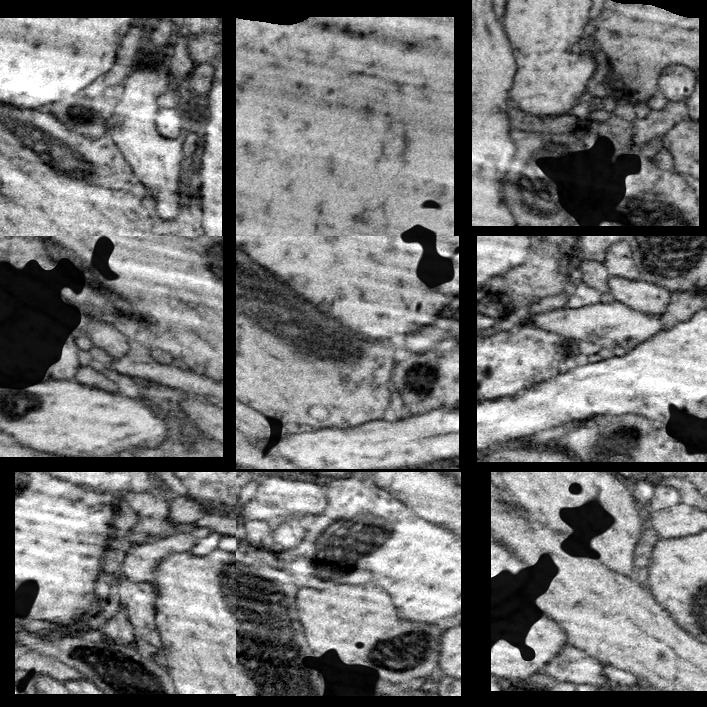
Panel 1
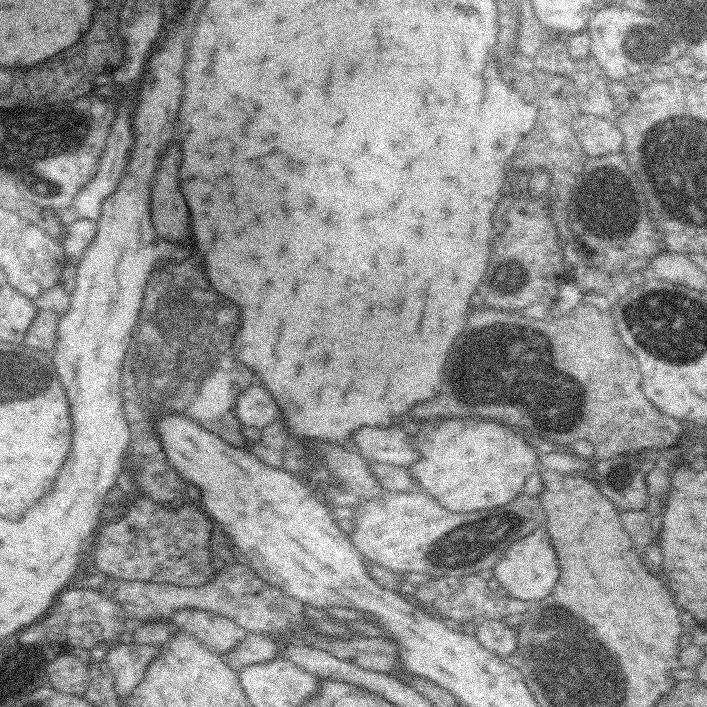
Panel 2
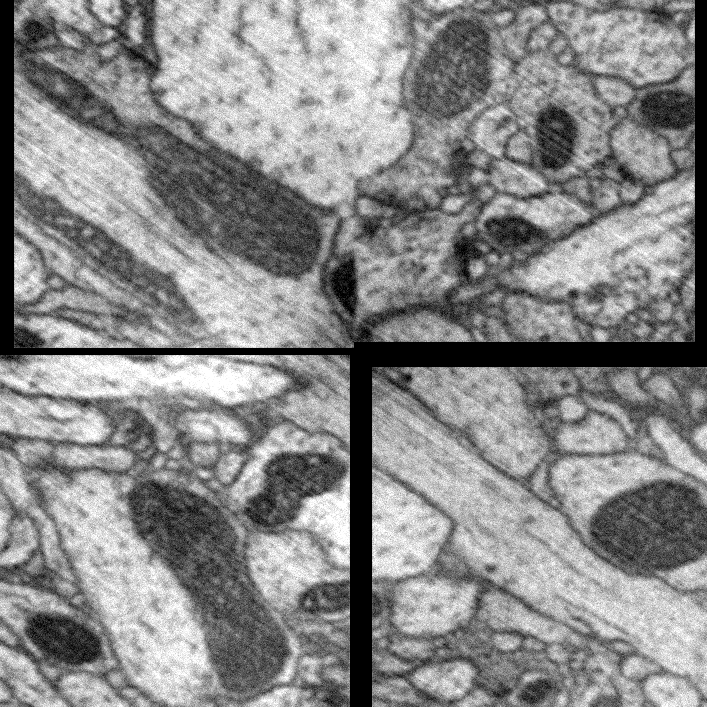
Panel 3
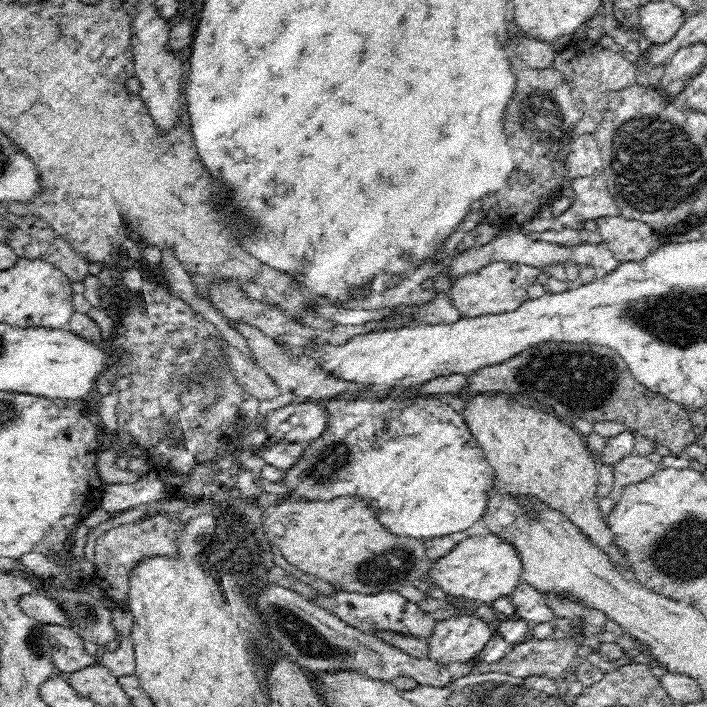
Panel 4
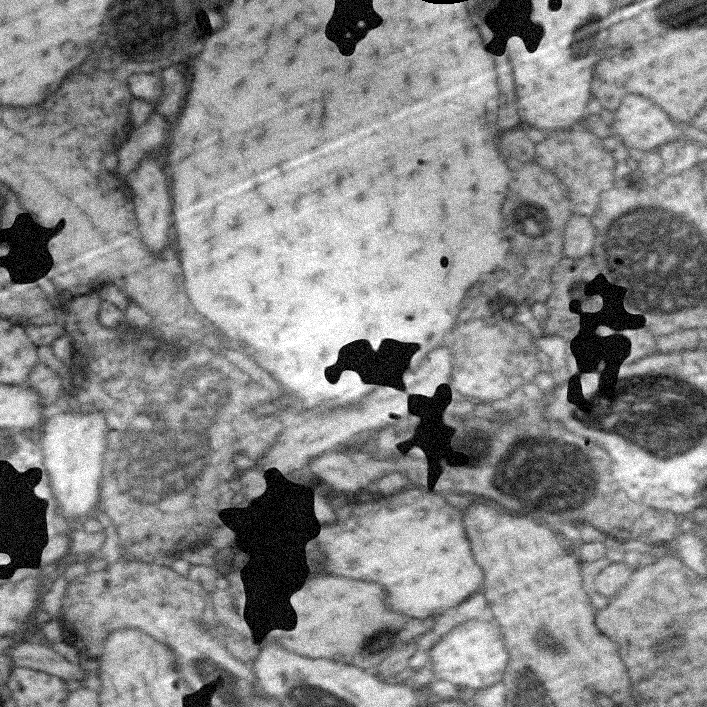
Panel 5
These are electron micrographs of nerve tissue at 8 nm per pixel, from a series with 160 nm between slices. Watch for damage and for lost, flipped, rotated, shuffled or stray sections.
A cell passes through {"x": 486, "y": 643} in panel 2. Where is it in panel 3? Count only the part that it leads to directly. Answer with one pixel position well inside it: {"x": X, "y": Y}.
{"x": 447, "y": 680}

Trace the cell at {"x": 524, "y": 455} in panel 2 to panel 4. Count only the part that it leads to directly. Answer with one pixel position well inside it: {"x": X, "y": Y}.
{"x": 415, "y": 459}

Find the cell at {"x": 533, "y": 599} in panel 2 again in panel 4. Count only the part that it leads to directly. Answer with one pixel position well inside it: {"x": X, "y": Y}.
{"x": 484, "y": 567}

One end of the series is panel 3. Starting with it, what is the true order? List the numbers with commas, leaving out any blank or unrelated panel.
3, 1, 4, 5, 2

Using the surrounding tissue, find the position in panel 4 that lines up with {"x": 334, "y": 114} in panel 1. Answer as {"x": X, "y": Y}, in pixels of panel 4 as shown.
{"x": 342, "y": 9}

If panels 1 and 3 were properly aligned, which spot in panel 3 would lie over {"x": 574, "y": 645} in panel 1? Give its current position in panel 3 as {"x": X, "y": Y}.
{"x": 513, "y": 595}

